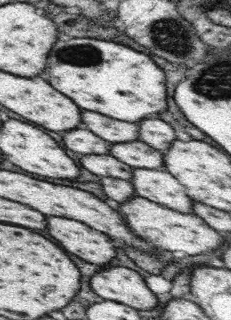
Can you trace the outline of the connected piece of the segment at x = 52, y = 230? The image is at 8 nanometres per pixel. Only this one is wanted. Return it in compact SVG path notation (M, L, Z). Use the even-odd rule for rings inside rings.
M49 217L49 231L47 231L65 251L81 257L93 265L105 265L115 257L113 245L107 241L107 235L79 223L73 219Z

